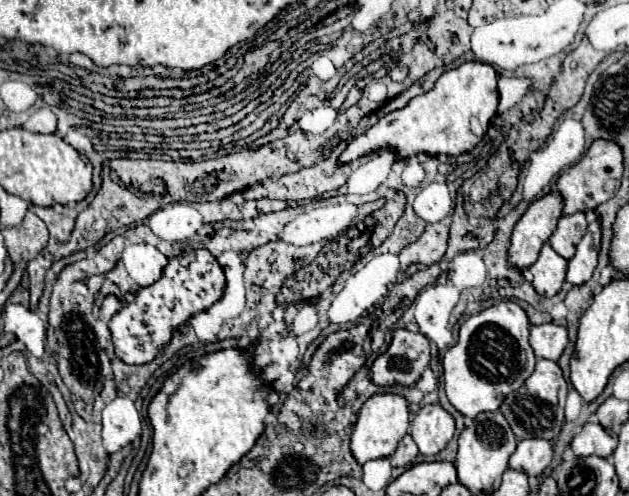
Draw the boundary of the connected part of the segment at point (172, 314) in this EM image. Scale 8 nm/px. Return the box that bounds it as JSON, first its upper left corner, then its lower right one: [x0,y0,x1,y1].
[111,248,225,364]

